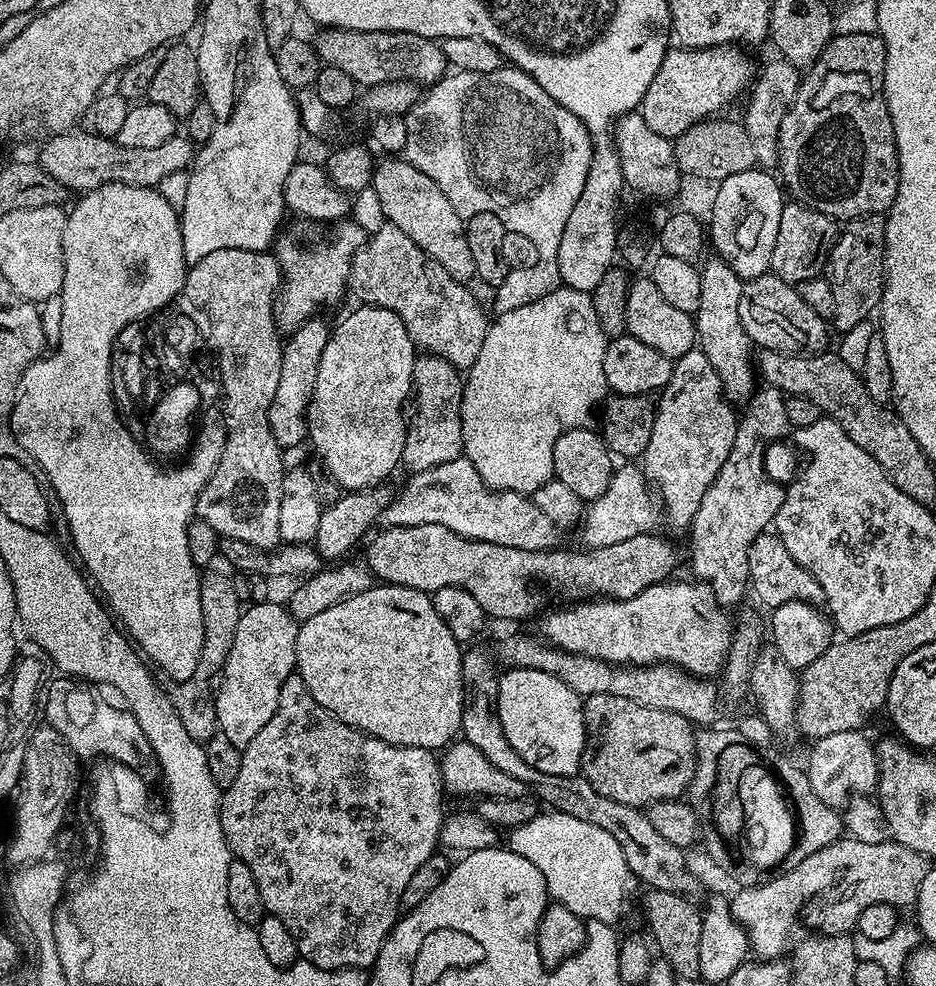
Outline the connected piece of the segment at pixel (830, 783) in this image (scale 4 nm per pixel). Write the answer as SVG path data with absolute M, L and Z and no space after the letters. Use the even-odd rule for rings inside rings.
M859 731L826 734L815 741L812 753L806 758L810 785L818 797L832 808L839 809L849 803L853 793L872 794L876 791L878 766L873 741L860 741ZM842 804L842 805L840 805Z

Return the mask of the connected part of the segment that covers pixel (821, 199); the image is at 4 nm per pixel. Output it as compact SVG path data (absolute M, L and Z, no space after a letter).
M879 34L833 35L819 58L803 73L798 94L790 110L786 110L786 118L782 118L778 132L778 176L787 195L837 222L887 213L898 194L900 163L884 97L885 62L884 39Z

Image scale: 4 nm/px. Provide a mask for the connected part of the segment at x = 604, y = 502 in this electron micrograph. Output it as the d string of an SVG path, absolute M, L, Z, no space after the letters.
M628 462L625 468L617 467L612 473L612 480L597 500L587 505L579 525L580 540L585 549L614 546L614 542L626 542L626 538L638 538L638 534L657 531L656 523L662 520L657 497L647 478L635 463Z

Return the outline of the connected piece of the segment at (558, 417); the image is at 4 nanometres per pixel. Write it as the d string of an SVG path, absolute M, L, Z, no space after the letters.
M559 287L555 292L548 293L536 302L527 303L509 313L497 315L489 323L486 342L482 342L482 350L478 350L478 358L474 358L474 366L467 369L464 380L464 394L460 398L460 421L462 422L463 455L478 470L480 477L486 482L488 488L497 492L522 492L530 494L538 490L547 480L554 476L554 442L566 430L575 428L592 428L592 407L599 405L609 395L610 389L606 382L606 370L602 370L604 352L608 349L608 340L604 335L602 326L598 322L598 314L594 310L594 302L587 292L579 292L573 288Z

